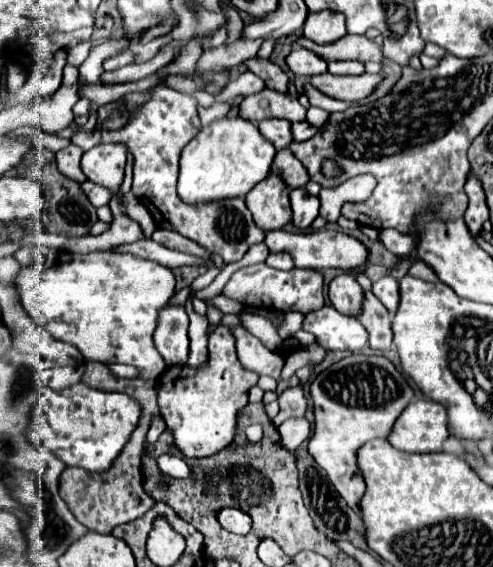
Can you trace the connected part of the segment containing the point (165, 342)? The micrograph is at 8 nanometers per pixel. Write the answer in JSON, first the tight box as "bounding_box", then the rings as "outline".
{"bounding_box":[155,305,189,365],"outline":[[[167,305],[159,313],[159,325],[155,329],[155,347],[161,353],[161,357],[165,359],[165,363],[169,363],[169,365],[185,365],[187,363],[187,357],[189,357],[187,327],[189,327],[189,317],[187,317],[187,313],[185,313],[183,307],[171,307],[171,305]]]}

